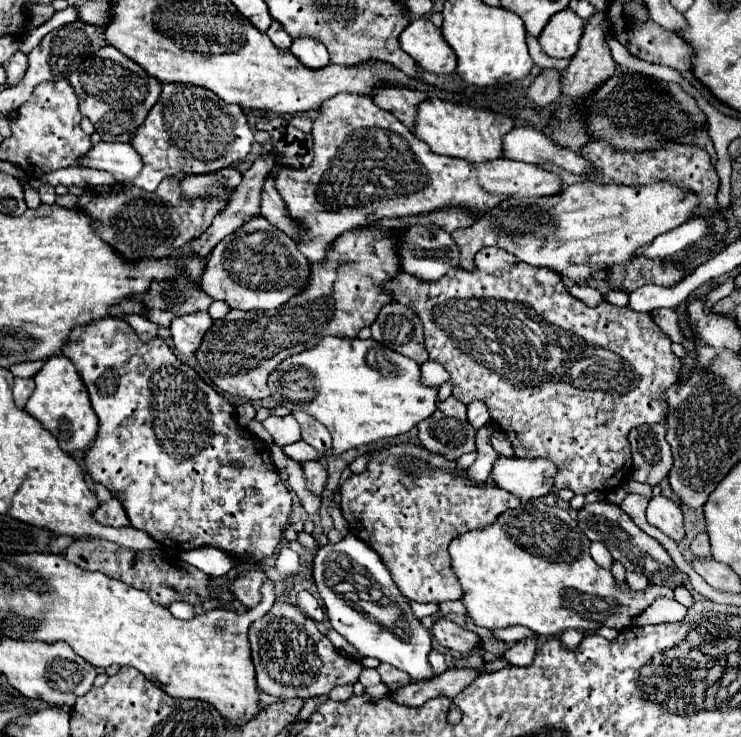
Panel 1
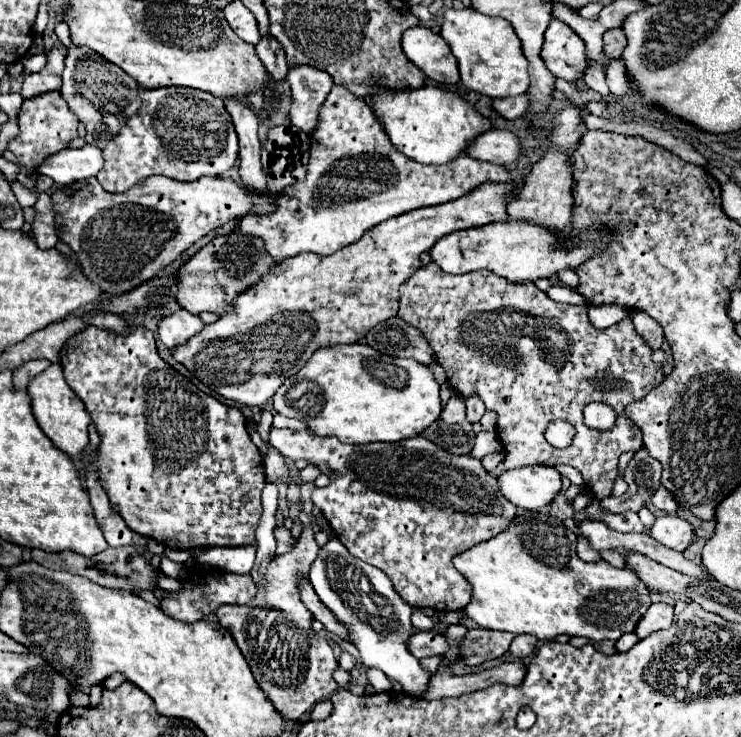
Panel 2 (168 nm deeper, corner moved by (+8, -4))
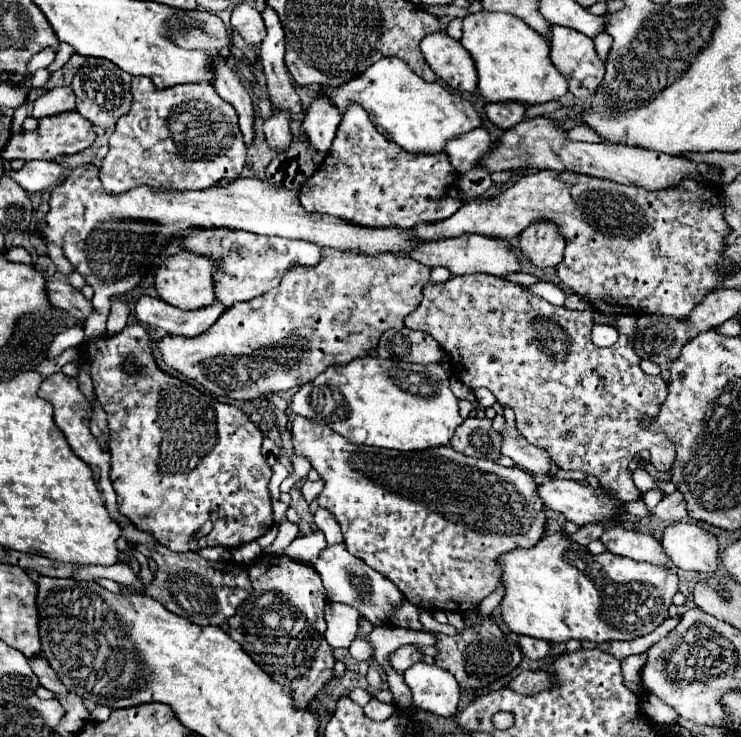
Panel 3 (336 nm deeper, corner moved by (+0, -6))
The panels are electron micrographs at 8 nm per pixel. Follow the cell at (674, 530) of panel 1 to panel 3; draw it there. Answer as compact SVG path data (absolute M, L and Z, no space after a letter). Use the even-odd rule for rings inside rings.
M675 523L663 531L661 541L675 567L683 571L713 573L719 565L717 537L693 523Z

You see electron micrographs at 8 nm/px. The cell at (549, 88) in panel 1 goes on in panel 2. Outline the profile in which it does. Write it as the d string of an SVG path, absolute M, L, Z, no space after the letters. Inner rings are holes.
M517 95L517 97L505 97L505 99L493 99L493 109L503 115L505 119L517 119L529 109L529 95Z

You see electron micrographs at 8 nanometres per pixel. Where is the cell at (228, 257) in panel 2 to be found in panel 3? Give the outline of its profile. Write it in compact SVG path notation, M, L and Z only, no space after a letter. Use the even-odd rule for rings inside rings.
M179 251L179 253L167 257L165 261L161 261L155 267L155 273L153 273L155 291L169 305L173 305L177 309L183 309L183 311L195 311L195 309L211 305L213 299L215 299L213 275L211 273L213 273L213 261L209 257Z

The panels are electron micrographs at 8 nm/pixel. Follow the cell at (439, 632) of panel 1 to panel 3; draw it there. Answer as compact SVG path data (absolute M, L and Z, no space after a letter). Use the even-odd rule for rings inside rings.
M403 645L401 649L393 651L389 665L393 665L393 669L397 669L397 673L403 673L405 669L409 669L417 661L421 661L421 653L413 645Z

